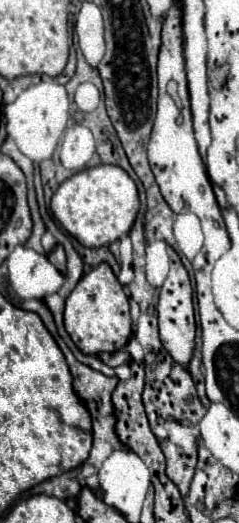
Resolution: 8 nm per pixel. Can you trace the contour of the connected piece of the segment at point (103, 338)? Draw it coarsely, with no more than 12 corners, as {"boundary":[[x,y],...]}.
{"boundary":[[107,263],[65,301],[65,329],[85,355],[131,337],[129,299]]}

